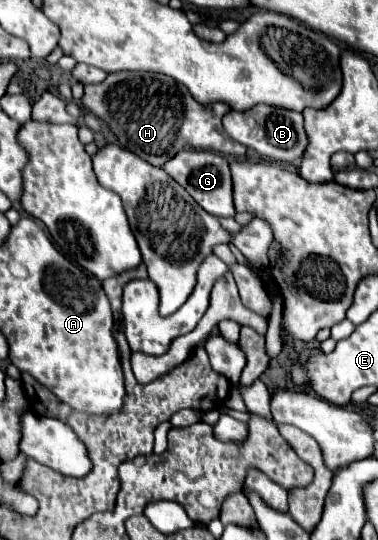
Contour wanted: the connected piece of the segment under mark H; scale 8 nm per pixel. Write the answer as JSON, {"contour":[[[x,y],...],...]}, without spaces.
{"contour":[[[137,71],[109,73],[103,83],[85,87],[81,105],[107,123],[121,147],[133,151],[155,167],[163,167],[185,147],[215,151],[225,157],[245,157],[245,147],[227,137],[221,125],[221,119],[229,111],[229,105],[201,105],[193,101],[187,87],[167,75]]]}

